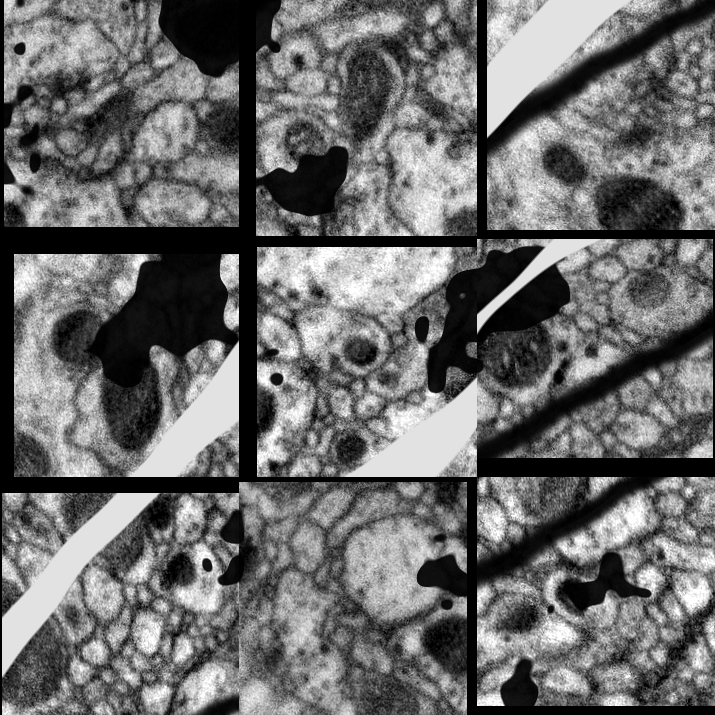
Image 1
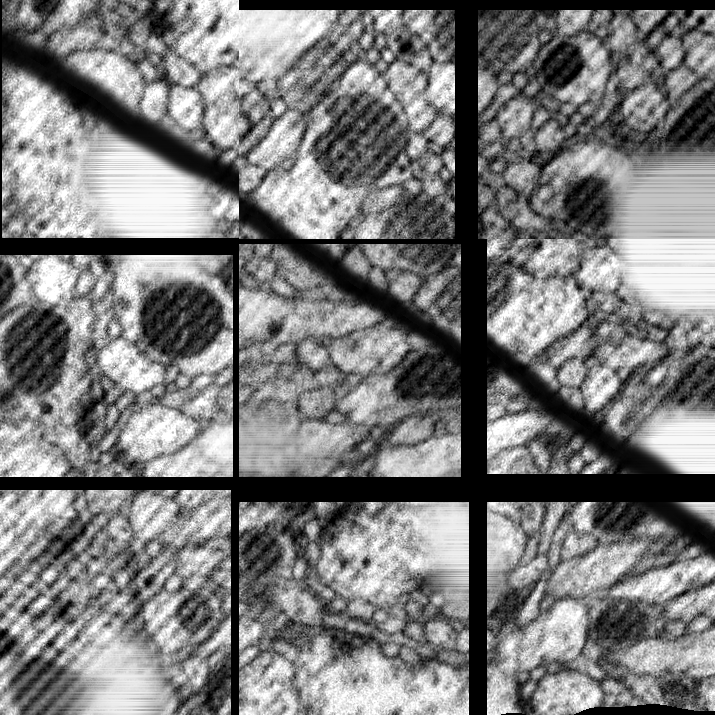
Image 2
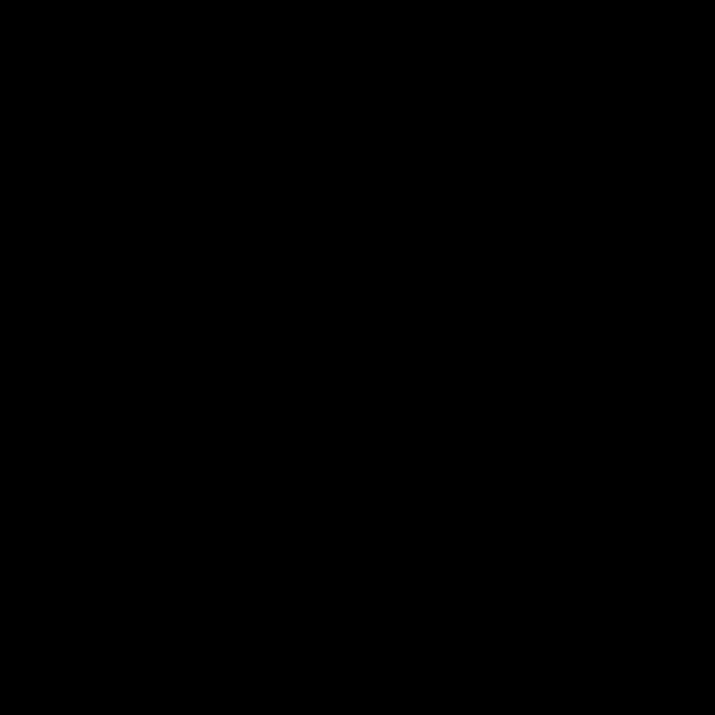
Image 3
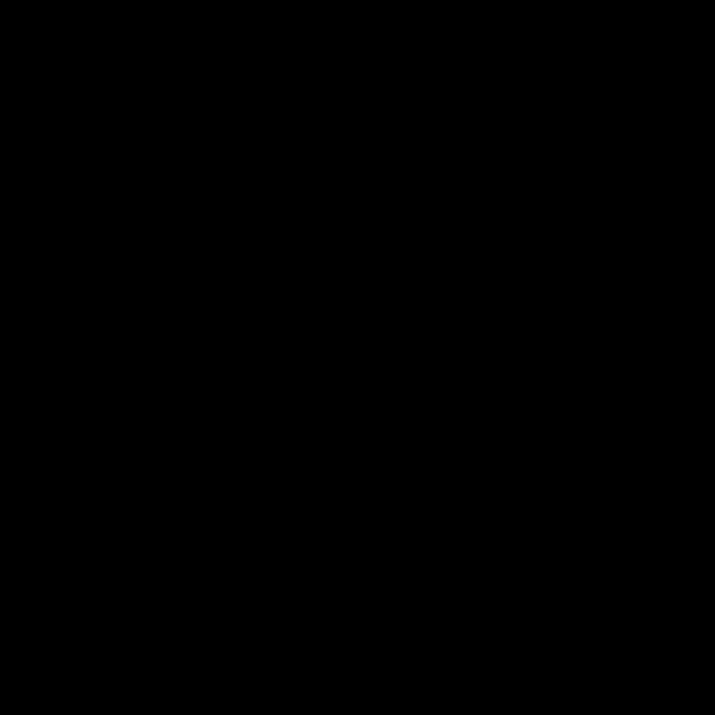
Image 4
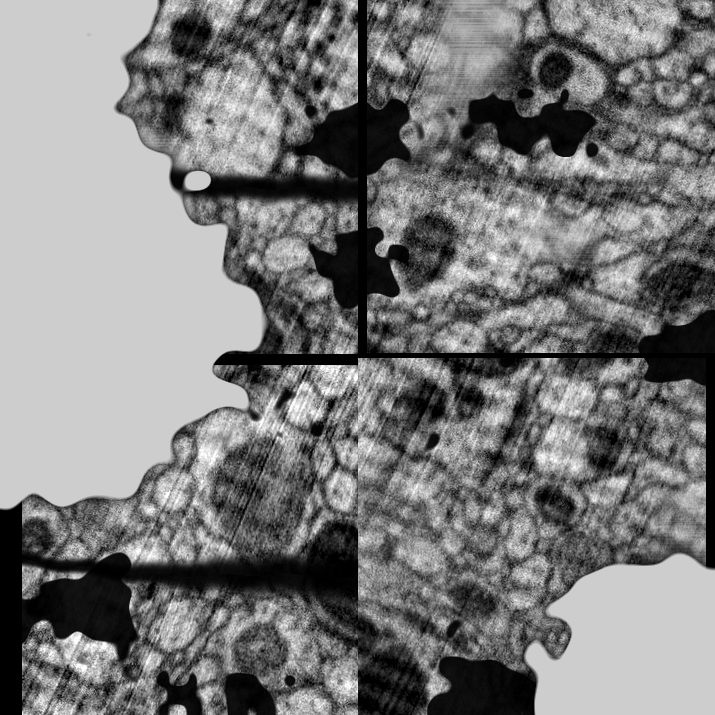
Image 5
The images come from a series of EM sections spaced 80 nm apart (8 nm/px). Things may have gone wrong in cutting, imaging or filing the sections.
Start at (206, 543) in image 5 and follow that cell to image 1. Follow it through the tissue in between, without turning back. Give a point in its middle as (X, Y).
(104, 595)

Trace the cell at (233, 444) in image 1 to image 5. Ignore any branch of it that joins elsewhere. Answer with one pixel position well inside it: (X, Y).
(564, 398)

